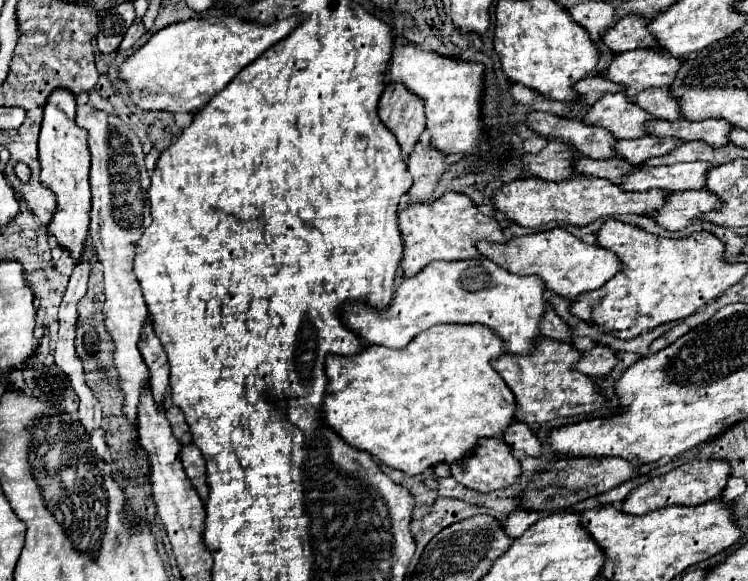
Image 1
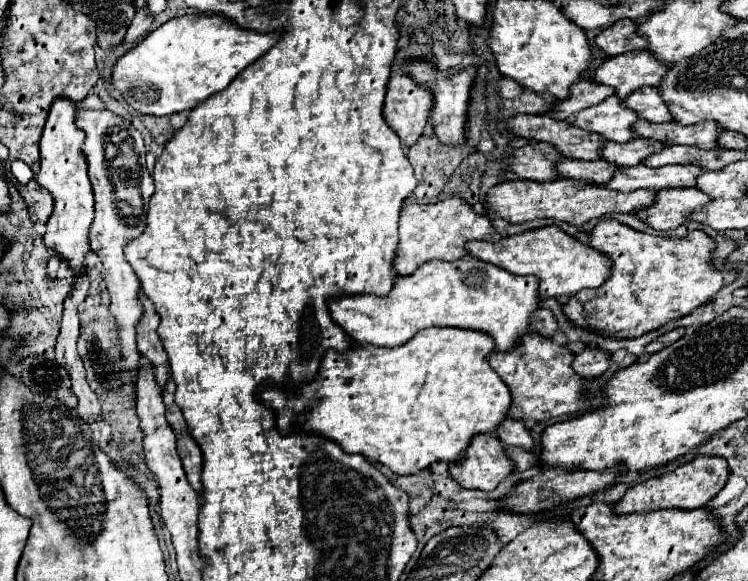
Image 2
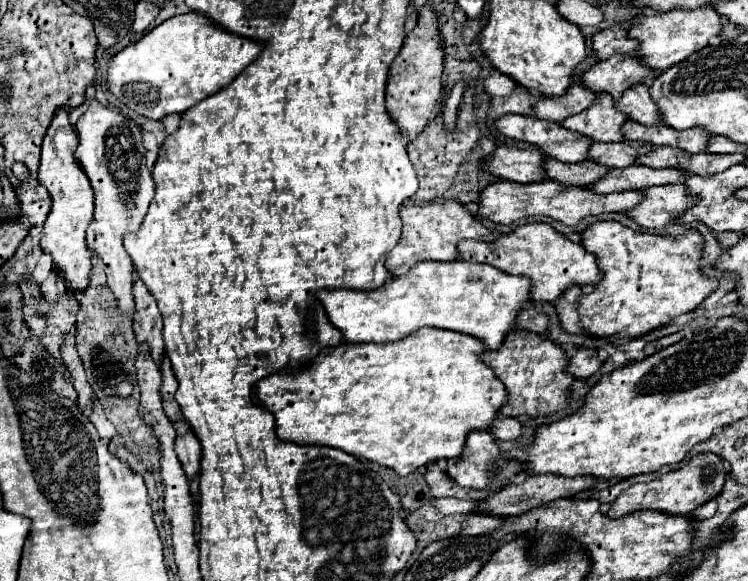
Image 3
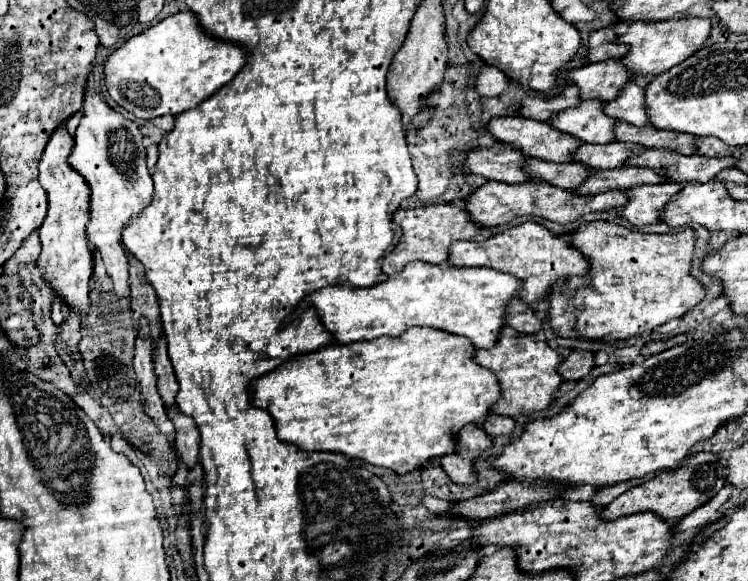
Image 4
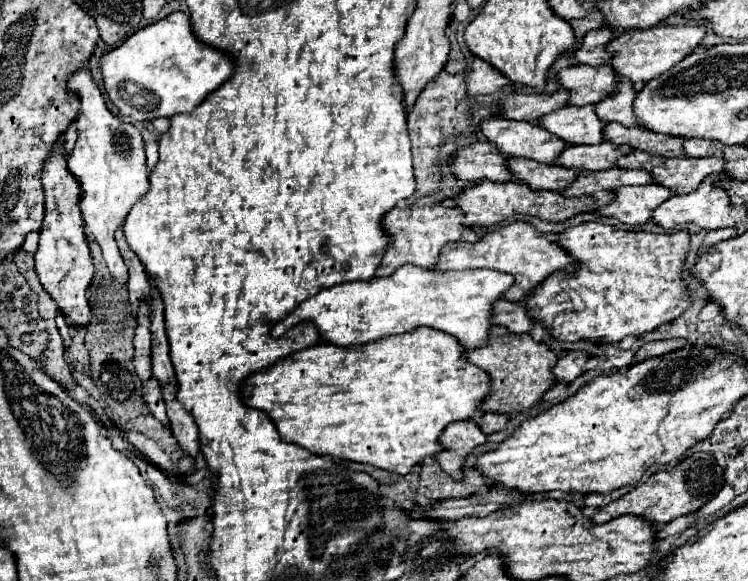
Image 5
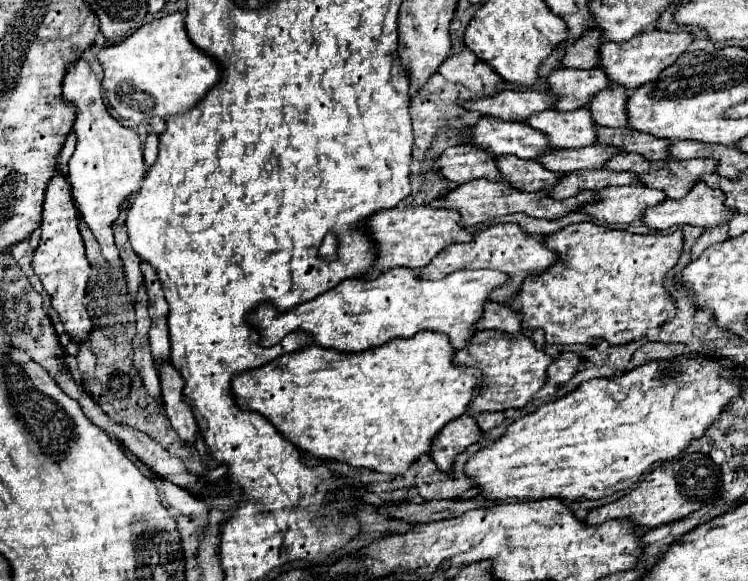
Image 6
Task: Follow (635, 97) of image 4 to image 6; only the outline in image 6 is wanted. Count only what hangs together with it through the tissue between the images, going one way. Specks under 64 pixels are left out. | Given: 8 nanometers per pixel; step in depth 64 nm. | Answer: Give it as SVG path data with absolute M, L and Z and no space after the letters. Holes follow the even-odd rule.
M612 84L596 94L588 102L588 110L592 114L594 124L598 126L610 126L610 128L624 128L626 116L624 116L624 100L628 100L628 94L618 84Z

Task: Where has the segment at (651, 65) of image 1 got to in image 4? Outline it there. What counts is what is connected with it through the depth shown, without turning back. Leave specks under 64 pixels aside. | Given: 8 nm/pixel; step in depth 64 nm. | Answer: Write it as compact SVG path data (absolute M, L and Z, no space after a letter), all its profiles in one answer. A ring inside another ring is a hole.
M606 60L600 64L584 64L568 72L568 80L580 88L580 100L614 100L624 86L632 80L620 60Z

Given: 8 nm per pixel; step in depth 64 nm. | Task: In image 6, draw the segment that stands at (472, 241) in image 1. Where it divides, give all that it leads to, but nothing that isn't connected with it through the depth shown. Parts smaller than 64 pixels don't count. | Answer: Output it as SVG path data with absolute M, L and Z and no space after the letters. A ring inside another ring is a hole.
M432 206L392 208L392 210L374 212L364 222L364 228L370 230L378 256L374 266L364 274L364 278L378 278L380 274L388 272L394 266L406 266L412 270L428 266L430 260L436 254L440 254L446 246L456 242L466 242L470 238L470 232L466 232L458 222L460 222L460 214L456 210L432 208Z

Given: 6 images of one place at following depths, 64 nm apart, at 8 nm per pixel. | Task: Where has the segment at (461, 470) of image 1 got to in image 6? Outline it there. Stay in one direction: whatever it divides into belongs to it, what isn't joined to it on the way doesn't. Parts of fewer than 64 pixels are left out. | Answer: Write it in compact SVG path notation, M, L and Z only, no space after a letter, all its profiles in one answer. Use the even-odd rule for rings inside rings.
M462 414L454 420L450 420L432 440L430 446L430 458L442 472L452 470L454 458L466 450L470 444L478 442L482 436L482 430L478 428L476 420L470 414Z

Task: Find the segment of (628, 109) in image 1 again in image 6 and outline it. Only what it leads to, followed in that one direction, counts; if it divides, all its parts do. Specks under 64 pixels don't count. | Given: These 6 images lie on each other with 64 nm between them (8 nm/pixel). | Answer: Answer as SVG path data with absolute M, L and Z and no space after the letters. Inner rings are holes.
M586 108L572 112L542 110L530 116L526 124L546 134L550 148L582 148L596 142L596 124Z

